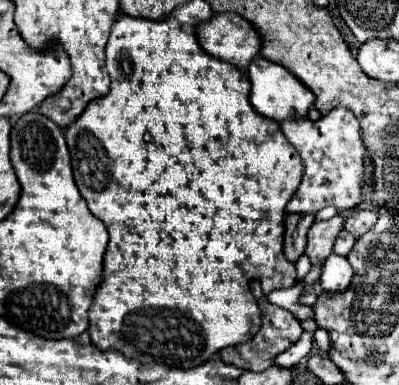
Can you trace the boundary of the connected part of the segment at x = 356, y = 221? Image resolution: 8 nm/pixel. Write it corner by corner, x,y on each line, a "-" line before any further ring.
363,209
363,211
355,211
351,217
345,219
345,229
355,235
355,237
361,237
365,235
377,221
377,211
373,209

